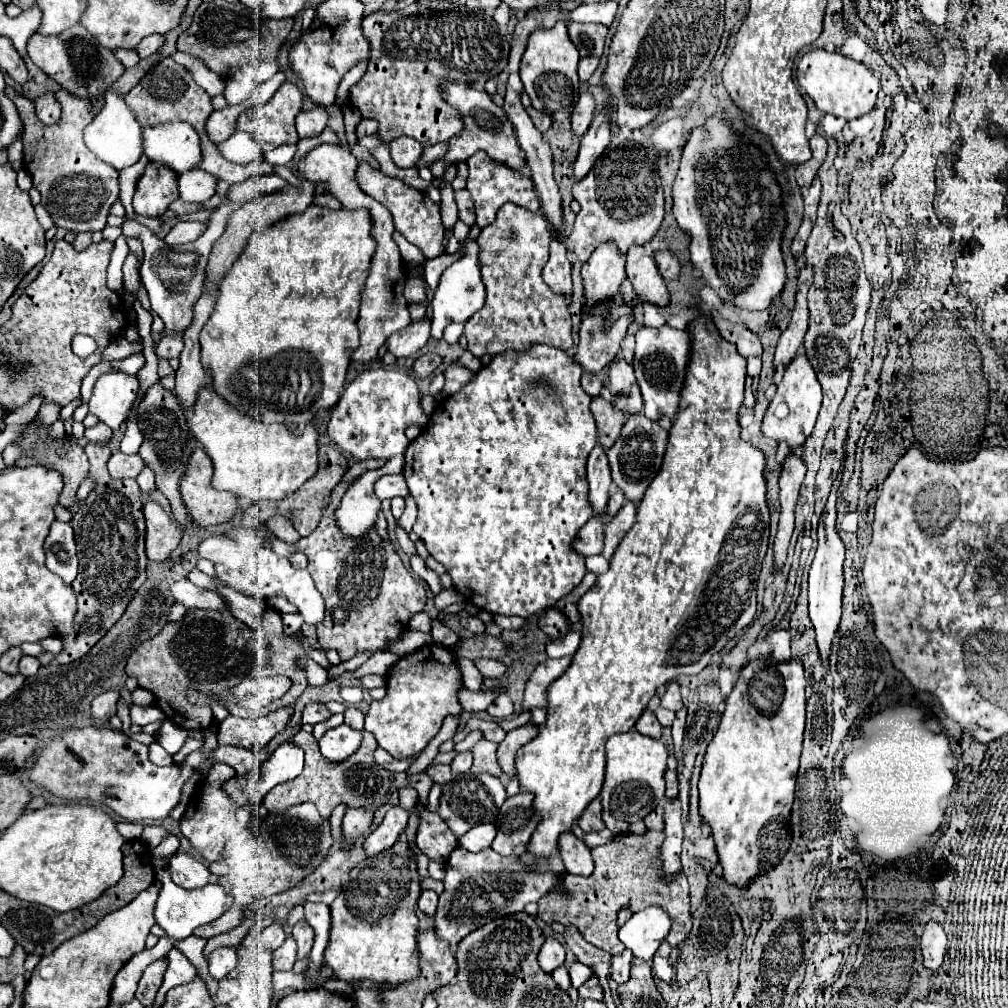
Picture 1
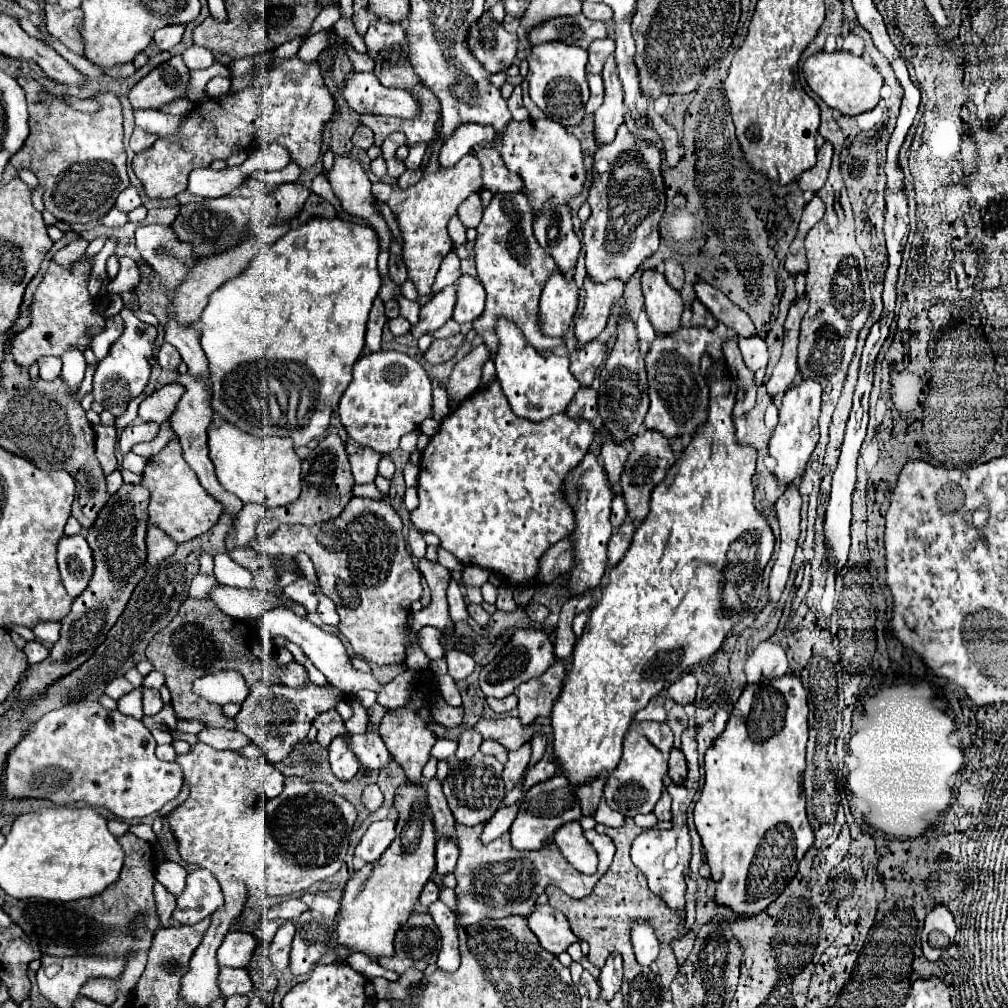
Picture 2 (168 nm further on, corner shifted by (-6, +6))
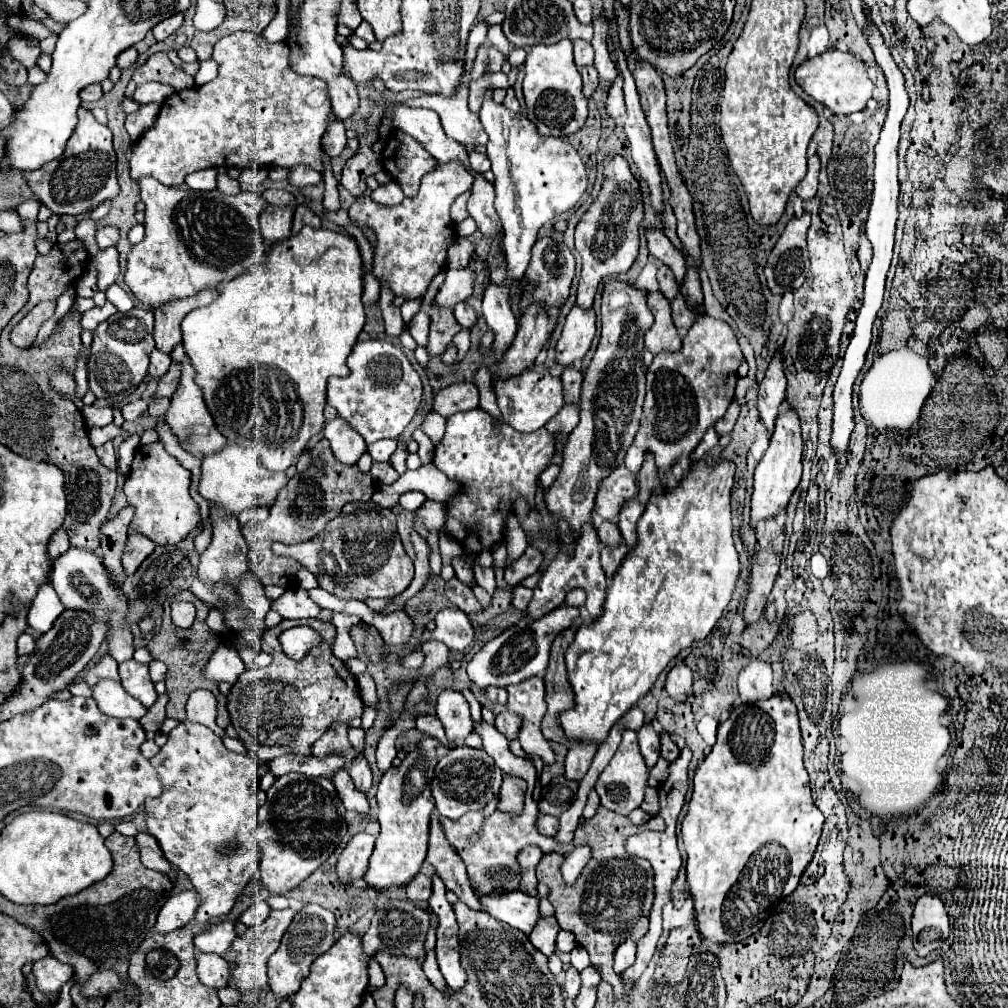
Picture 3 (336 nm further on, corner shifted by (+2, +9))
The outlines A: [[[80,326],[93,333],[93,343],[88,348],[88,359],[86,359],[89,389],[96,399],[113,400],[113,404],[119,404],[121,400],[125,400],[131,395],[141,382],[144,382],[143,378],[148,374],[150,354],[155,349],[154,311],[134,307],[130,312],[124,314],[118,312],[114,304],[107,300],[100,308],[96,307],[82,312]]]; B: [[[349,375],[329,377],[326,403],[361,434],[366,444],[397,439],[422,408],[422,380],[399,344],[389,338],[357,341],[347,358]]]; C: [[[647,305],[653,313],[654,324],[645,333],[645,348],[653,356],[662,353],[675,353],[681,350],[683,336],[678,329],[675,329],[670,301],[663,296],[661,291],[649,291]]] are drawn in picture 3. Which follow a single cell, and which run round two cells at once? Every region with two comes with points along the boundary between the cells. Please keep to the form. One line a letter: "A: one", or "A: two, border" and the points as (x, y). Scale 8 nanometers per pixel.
A: two, border (117, 312), (109, 315), (93, 332)
B: one
C: one

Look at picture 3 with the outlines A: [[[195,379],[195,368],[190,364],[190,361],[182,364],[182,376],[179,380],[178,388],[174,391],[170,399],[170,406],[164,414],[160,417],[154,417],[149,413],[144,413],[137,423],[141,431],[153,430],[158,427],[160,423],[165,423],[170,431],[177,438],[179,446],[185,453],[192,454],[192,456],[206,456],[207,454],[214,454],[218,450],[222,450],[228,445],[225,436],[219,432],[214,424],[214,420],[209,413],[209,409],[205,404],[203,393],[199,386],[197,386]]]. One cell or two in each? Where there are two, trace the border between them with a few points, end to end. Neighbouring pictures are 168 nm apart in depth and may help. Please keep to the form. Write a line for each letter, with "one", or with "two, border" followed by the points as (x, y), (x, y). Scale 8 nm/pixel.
A: one

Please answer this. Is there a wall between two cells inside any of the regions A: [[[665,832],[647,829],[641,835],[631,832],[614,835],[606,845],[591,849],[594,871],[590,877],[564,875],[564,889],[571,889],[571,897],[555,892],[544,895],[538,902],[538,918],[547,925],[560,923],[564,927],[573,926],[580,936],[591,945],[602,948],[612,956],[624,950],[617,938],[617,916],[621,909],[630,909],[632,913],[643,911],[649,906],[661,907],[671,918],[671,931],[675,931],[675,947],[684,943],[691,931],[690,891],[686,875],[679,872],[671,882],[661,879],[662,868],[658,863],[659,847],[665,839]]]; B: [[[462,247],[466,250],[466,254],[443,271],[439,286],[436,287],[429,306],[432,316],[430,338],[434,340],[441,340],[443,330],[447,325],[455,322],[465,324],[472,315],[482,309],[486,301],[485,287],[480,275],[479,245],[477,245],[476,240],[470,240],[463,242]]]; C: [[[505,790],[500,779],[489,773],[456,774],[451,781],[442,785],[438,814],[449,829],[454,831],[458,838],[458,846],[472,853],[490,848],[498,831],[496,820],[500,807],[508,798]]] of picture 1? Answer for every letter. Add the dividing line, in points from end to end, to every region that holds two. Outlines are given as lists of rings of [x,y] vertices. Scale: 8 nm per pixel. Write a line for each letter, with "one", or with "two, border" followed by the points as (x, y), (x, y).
A: one
B: one
C: two, border (495, 822), (479, 823), (457, 837)

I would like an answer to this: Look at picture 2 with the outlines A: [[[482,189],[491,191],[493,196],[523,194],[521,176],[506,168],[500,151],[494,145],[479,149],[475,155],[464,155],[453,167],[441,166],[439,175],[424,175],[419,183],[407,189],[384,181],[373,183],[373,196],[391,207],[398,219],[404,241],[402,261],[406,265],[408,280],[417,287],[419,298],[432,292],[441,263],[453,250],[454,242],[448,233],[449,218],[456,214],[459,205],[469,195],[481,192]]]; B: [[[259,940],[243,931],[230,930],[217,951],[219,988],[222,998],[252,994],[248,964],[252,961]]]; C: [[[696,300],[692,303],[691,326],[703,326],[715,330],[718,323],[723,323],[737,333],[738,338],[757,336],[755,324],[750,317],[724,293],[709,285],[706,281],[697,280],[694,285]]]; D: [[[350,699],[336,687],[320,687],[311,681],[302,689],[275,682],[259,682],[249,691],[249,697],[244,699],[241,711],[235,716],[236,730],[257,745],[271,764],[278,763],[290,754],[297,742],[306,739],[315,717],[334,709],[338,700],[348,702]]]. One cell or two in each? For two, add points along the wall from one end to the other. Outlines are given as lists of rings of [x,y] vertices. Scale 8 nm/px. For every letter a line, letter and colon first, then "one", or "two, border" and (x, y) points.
A: two, border (475, 155), (481, 168), (482, 188)
B: two, border (220, 968), (225, 966), (247, 968)
C: two, border (697, 298), (708, 310), (718, 322)
D: one

